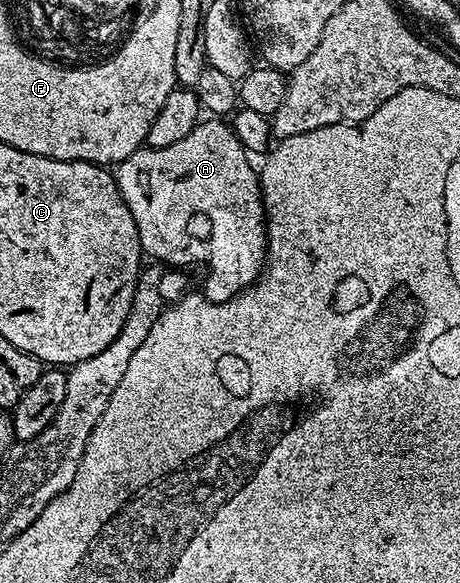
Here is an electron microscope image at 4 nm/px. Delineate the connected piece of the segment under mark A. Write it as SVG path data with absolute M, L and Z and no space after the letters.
M209 117L204 121L198 122L197 127L191 129L191 133L187 133L187 137L183 137L183 141L175 141L175 145L167 145L166 147L142 146L141 150L131 153L131 157L127 157L121 163L116 164L115 167L117 188L121 190L121 196L127 205L127 209L131 209L131 217L135 217L135 225L139 229L142 252L148 258L149 255L153 258L150 260L156 261L161 265L170 263L173 267L189 267L192 263L202 263L209 270L209 276L205 279L203 294L212 303L219 303L223 298L223 292L221 292L221 267L257 267L256 269L261 269L265 266L267 258L265 204L261 202L261 184L258 172L255 167L253 171L252 165L249 164L249 159L251 159L250 152L245 150L244 145L239 141L239 137L235 137L232 126L220 118Z

